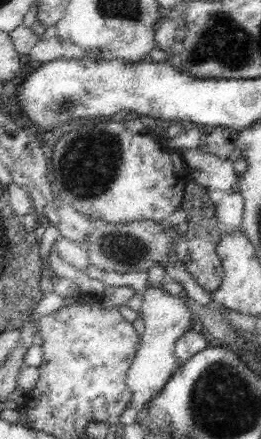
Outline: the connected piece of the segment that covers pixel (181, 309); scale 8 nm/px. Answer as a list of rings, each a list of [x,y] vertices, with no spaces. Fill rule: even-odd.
[[[161,283],[157,287],[145,288],[140,311],[144,313],[142,318],[145,322],[145,331],[127,372],[131,402],[138,412],[145,409],[153,396],[160,392],[163,384],[166,384],[166,381],[172,376],[178,367],[175,353],[176,341],[196,325],[195,319],[183,299],[162,291]]]

